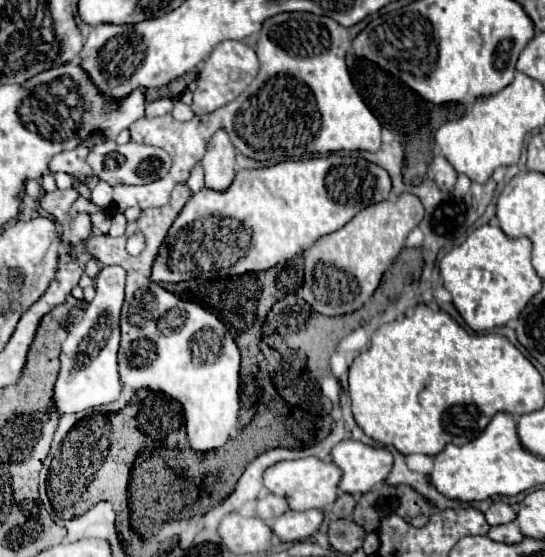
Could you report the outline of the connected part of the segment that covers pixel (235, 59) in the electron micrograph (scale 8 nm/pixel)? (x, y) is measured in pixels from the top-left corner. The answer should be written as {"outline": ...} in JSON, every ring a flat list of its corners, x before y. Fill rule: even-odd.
{"outline":[[225,40,221,42,211,56,203,62,203,68,197,78,197,90,193,92,193,104,191,110,195,114,209,114,229,102,233,102,247,86,249,82,257,76,259,70,259,60,255,50,251,50,247,44,237,42,237,40]]}

